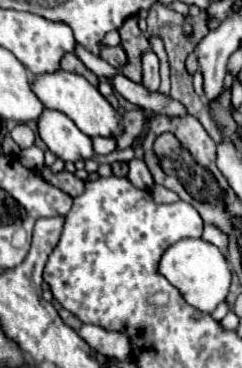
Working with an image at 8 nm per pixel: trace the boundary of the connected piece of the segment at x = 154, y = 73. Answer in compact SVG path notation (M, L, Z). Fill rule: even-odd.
M153 50L143 52L141 62L143 62L143 86L149 92L157 92L157 88L159 88L159 60L157 60L155 52Z

